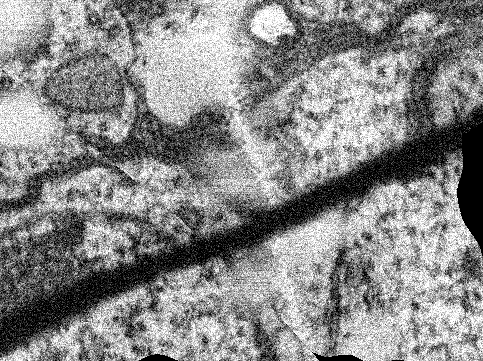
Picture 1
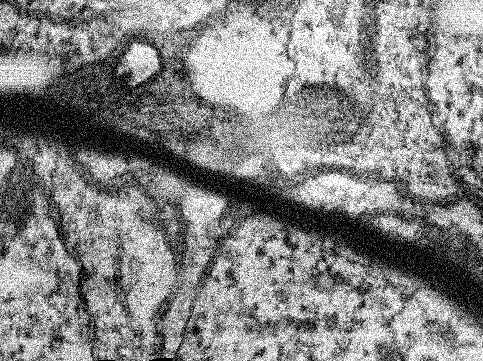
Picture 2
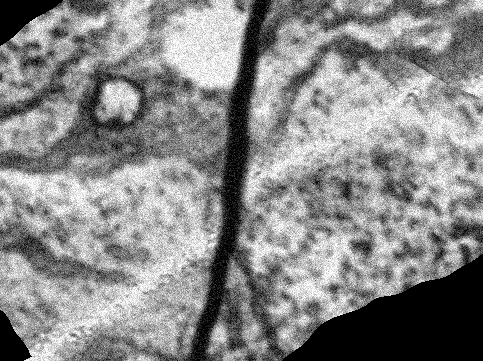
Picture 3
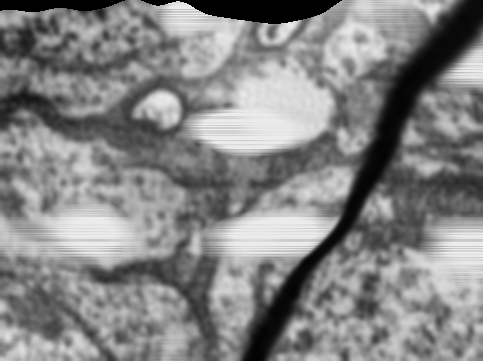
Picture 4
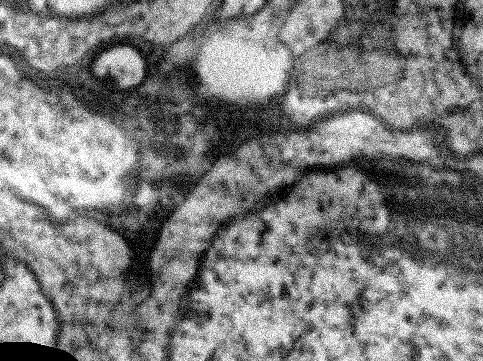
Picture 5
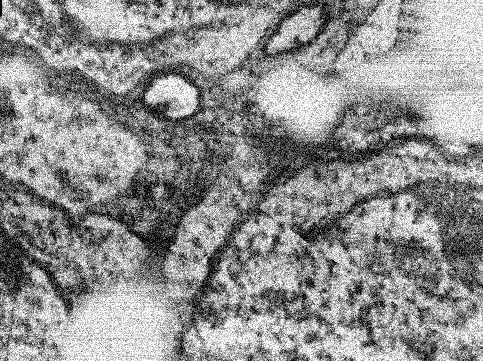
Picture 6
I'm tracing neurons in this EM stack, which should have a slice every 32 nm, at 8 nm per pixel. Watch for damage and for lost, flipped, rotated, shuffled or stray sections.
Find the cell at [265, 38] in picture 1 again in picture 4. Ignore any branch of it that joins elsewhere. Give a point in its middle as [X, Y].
[158, 110]

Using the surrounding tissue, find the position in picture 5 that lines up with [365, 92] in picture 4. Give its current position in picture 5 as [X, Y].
[321, 56]

